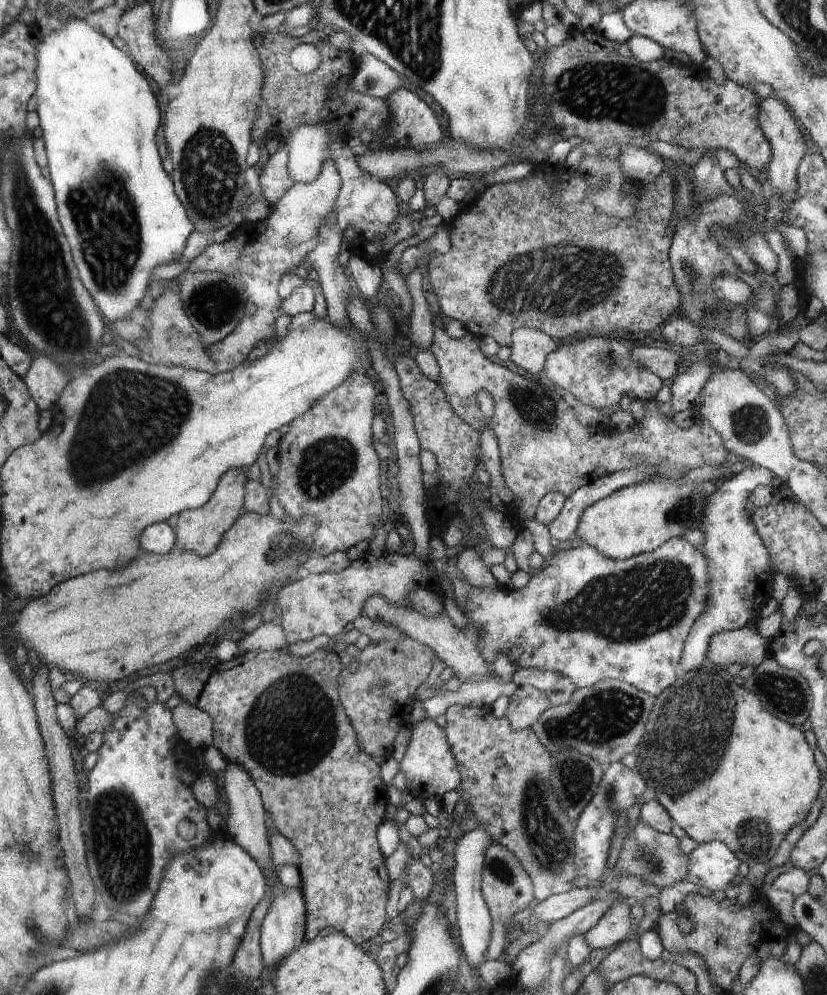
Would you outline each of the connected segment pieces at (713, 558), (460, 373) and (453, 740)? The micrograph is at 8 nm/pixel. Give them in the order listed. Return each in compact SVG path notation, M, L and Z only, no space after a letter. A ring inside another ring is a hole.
M747 463L744 470L725 481L706 498L704 518L696 530L703 532L705 538L705 542L697 547L708 558L708 598L704 602L704 612L696 618L683 644L683 655L679 662L682 662L684 671L692 672L703 667L708 660L706 652L710 646L710 636L722 630L735 631L746 627L771 597L775 572L770 555L750 518L748 496L756 487L772 487L773 477L771 470Z
M430 310L433 324L433 338L430 352L434 354L438 368L440 368L440 380L442 390L447 396L450 406L456 412L460 420L465 420L474 430L482 430L488 426L494 430L500 449L501 474L505 479L505 486L512 492L512 502L508 511L505 512L506 518L510 521L513 518L513 526L518 530L523 529L528 520L534 520L536 508L543 496L549 492L561 492L570 498L576 490L599 478L620 472L620 470L632 470L640 464L650 464L654 468L672 468L672 470L682 470L688 473L690 470L708 466L716 469L727 464L728 448L724 446L720 434L710 426L709 422L696 422L688 430L678 427L674 421L668 420L665 414L660 412L660 403L654 399L646 403L646 416L642 422L634 423L632 428L626 432L618 432L612 425L609 426L590 426L582 424L576 416L574 409L562 400L563 390L551 386L546 381L539 380L534 382L504 368L497 359L486 358L478 346L475 346L479 338L467 334L464 338L453 339L448 336L444 329L440 314ZM480 390L486 390L492 400L494 400L494 414L490 422L484 422L478 404L476 404L476 394Z
M451 705L446 713L447 725L444 729L446 740L448 741L448 746L450 746L450 752L456 760L456 768L460 772L460 786L456 788L458 797L463 797L466 802L466 816L469 818L471 825L484 826L492 838L492 842L508 848L516 858L518 862L522 865L522 868L528 873L533 884L533 894L538 901L546 900L550 896L555 894L566 894L570 890L574 890L574 881L579 877L578 872L576 872L576 858L574 858L574 826L572 822L560 808L556 796L554 796L554 788L550 784L550 774L552 774L552 760L550 760L550 755L546 752L543 744L540 744L540 740L531 728L524 728L524 730L514 730L508 722L508 718L505 716L502 718L497 718L490 712L484 712L482 708L469 707L463 705Z

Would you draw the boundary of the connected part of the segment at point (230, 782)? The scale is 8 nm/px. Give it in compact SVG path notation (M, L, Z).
M227 762L228 768L223 769L224 776L224 792L226 792L226 800L228 800L228 832L230 836L240 844L248 854L258 862L264 878L268 874L268 870L275 870L274 862L272 861L271 848L267 839L269 830L267 829L265 818L266 809L264 808L259 790L250 776L246 774L246 770L234 762Z

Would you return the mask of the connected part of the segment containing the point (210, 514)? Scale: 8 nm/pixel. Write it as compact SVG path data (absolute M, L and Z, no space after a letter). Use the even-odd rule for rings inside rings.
M230 468L228 472L222 474L212 498L204 506L192 510L185 510L178 514L178 520L176 520L176 527L174 528L176 548L179 551L194 552L198 556L212 554L218 548L218 544L222 540L222 534L229 528L232 528L232 524L243 513L245 503L244 485L248 479L247 470Z

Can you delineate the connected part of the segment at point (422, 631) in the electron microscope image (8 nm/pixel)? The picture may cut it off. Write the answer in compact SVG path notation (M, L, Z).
M370 596L364 602L364 612L368 618L373 621L382 622L385 625L392 625L399 628L403 633L418 642L428 645L436 652L439 659L454 670L456 678L461 684L479 682L486 679L493 673L493 667L489 667L474 643L473 637L468 632L462 632L454 626L454 622L446 611L442 612L442 616L432 616L432 618L424 618L420 616L413 608L404 608L404 606L394 606L388 600L384 600L382 596Z

